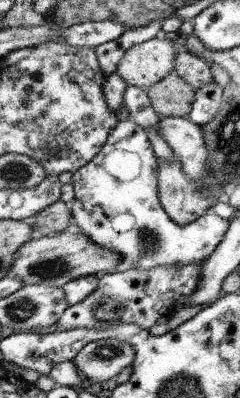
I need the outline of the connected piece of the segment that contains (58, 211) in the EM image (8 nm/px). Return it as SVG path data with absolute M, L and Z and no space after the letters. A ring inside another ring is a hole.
M59 200L54 201L50 206L38 212L29 220L33 234L31 238L47 237L64 231L72 220L68 204Z

